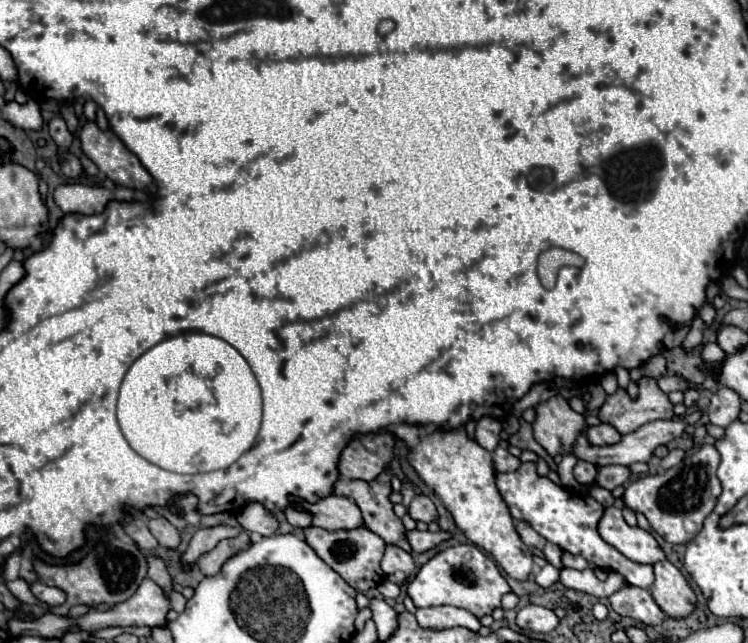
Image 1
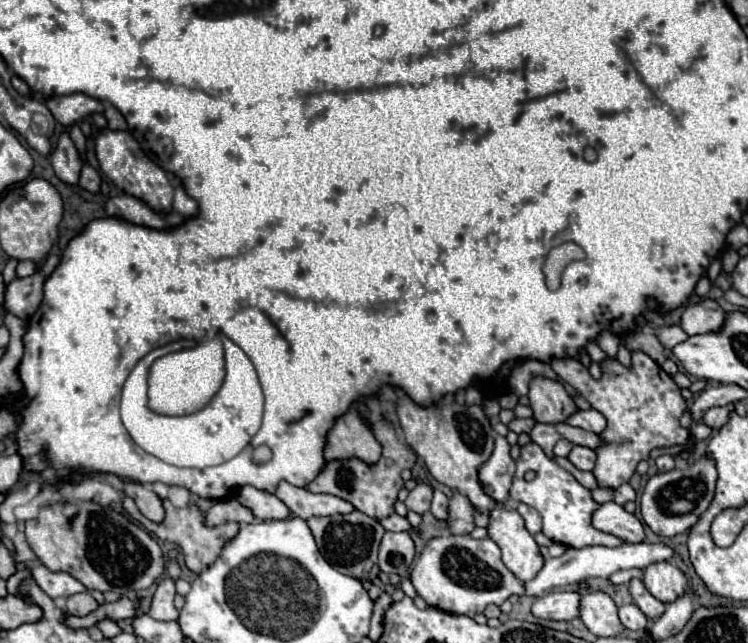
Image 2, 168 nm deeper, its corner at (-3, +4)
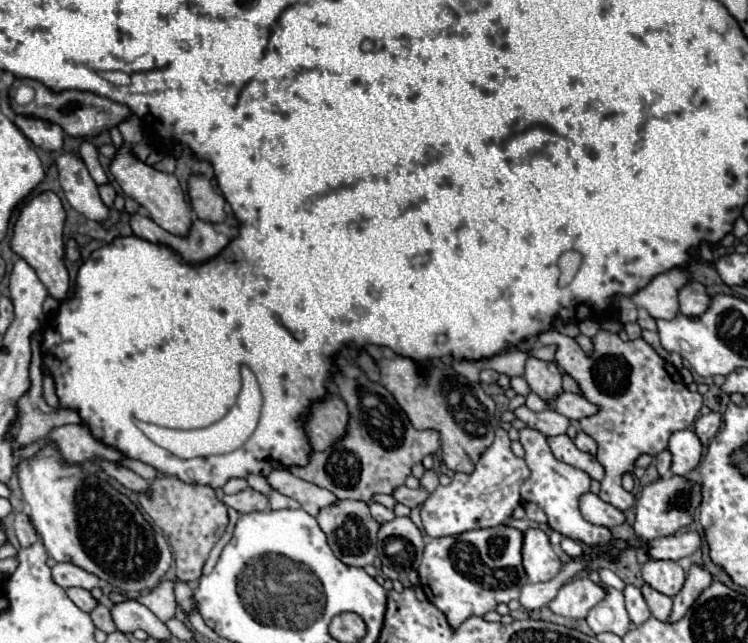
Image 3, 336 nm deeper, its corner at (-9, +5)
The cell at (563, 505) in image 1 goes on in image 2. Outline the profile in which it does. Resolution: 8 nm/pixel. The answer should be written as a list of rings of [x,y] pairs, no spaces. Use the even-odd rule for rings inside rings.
[[[536,443],[522,447],[522,453],[516,461],[516,473],[512,479],[510,497],[514,501],[526,503],[538,509],[538,513],[542,515],[542,533],[554,543],[562,543],[574,549],[582,549],[590,545],[604,545],[604,547],[622,545],[618,537],[594,529],[592,515],[594,515],[594,509],[598,509],[598,503],[592,499],[592,493],[586,487],[582,487],[572,473],[568,473],[558,463],[548,459]]]

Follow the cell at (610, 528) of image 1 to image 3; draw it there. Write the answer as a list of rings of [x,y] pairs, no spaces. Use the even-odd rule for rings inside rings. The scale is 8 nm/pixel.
[[[586,492],[580,496],[580,512],[590,524],[598,524],[598,526],[606,526],[606,528],[612,528],[612,526],[618,526],[624,522],[624,514],[618,508],[600,500],[592,492]]]

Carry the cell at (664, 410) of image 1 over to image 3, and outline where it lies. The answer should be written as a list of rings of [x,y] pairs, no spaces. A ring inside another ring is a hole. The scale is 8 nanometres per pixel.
[[[556,330],[540,332],[538,342],[558,346],[556,364],[576,380],[582,396],[600,408],[594,416],[580,420],[580,428],[596,440],[596,458],[600,458],[606,468],[598,496],[618,510],[632,508],[634,496],[622,488],[622,474],[634,470],[634,460],[640,454],[656,456],[666,450],[672,432],[690,428],[702,408],[702,396],[690,392],[682,382],[680,372],[660,358],[642,338],[624,342],[618,334],[600,330],[592,338],[594,350],[588,356],[574,338]]]

